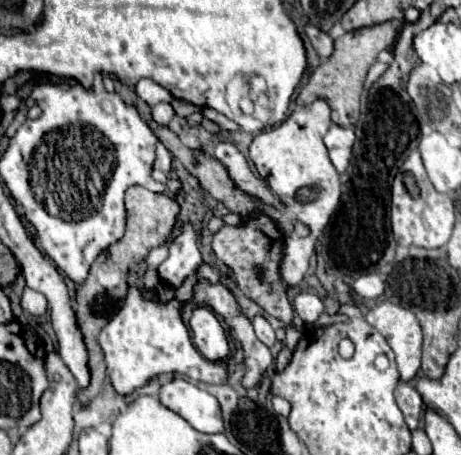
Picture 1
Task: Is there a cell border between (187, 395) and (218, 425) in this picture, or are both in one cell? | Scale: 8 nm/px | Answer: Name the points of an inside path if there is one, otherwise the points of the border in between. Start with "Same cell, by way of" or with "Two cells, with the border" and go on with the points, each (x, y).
Same cell, by way of (194, 415)

